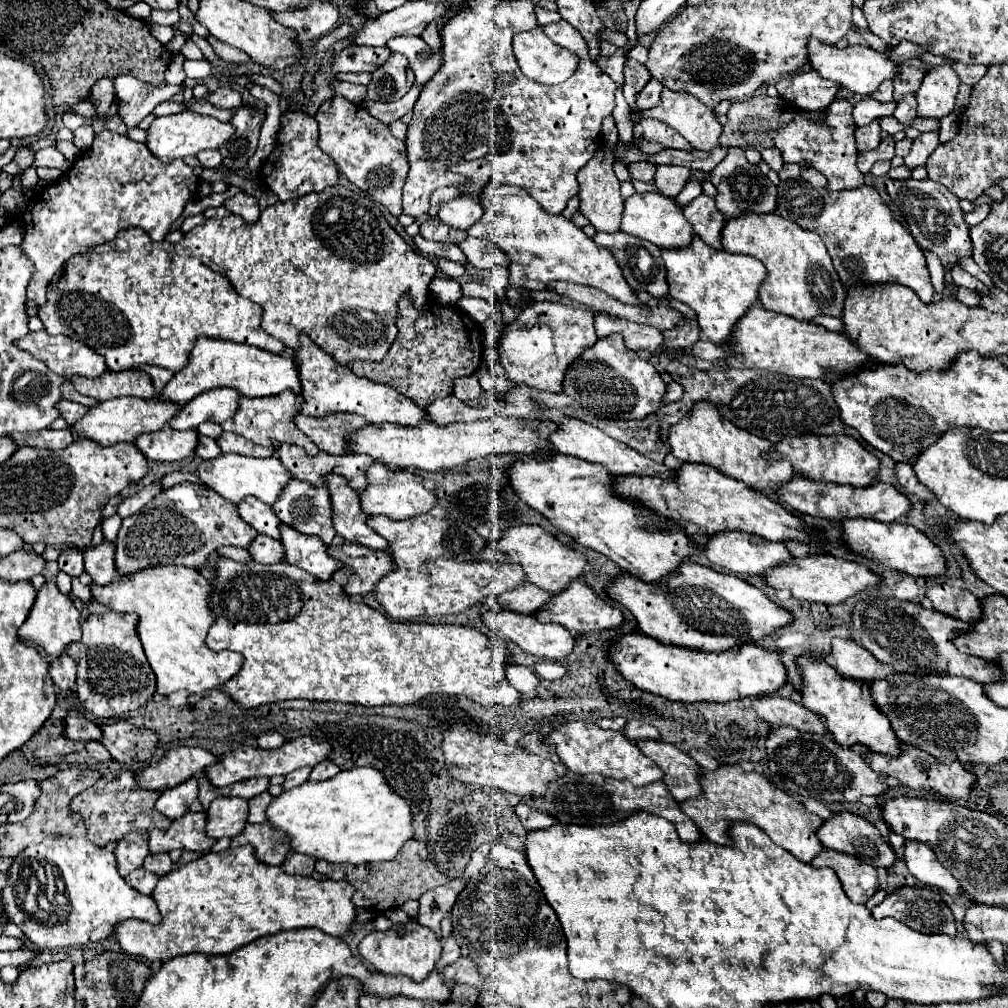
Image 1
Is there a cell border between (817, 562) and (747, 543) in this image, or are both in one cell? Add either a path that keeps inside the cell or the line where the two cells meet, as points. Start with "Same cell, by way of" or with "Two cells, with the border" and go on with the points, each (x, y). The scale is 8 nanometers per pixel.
Two cells, with the border (762, 577), (766, 570), (769, 570), (770, 568), (776, 566), (780, 566), (780, 564), (788, 563), (793, 558)

